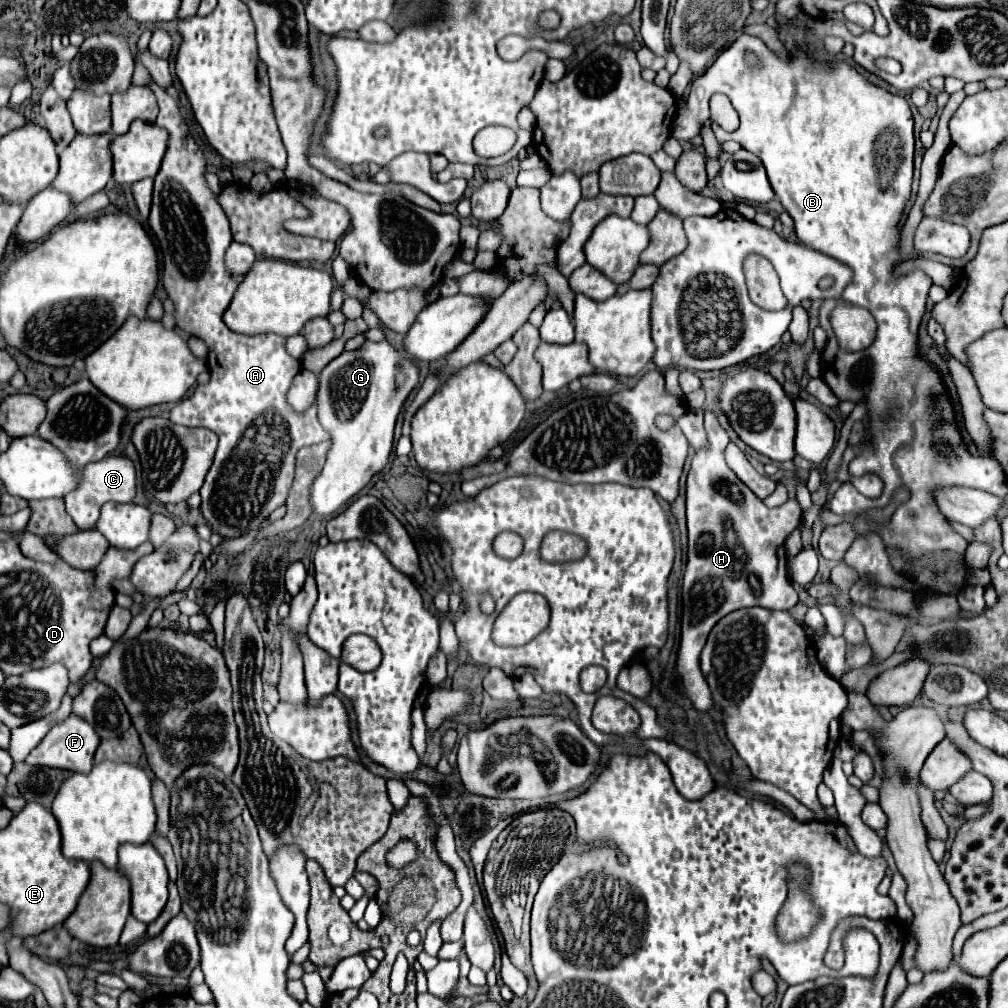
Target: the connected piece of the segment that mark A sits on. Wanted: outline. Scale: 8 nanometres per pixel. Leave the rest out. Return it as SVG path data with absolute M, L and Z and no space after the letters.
M155 82L147 84L159 102L159 116L157 126L169 132L167 152L163 156L161 168L155 176L155 190L153 190L153 206L149 214L149 226L155 234L157 248L163 256L163 286L169 298L175 304L175 320L177 326L187 332L189 336L201 338L207 348L207 366L211 372L211 380L203 386L197 386L193 396L181 400L171 410L171 422L183 426L203 426L213 430L219 436L219 450L215 460L205 476L201 486L201 512L209 520L211 530L221 538L237 538L247 534L249 530L261 526L265 518L279 506L285 504L287 492L293 484L295 474L295 454L303 446L319 444L329 440L329 434L317 420L317 406L311 406L307 412L297 414L285 400L285 394L291 386L295 374L301 372L301 362L285 352L285 338L277 334L259 334L259 336L245 336L229 330L223 322L223 312L227 310L235 290L237 280L225 268L225 250L231 244L231 230L229 220L217 202L217 196L205 182L207 160L203 148L195 142L189 124L183 120L179 112L179 102L173 100L161 86Z

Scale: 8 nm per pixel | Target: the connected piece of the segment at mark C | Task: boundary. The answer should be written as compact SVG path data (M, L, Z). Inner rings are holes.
M105 456L95 464L87 464L81 468L79 488L65 496L67 514L79 528L91 528L101 512L105 502L131 502L135 498L135 466L125 456Z

